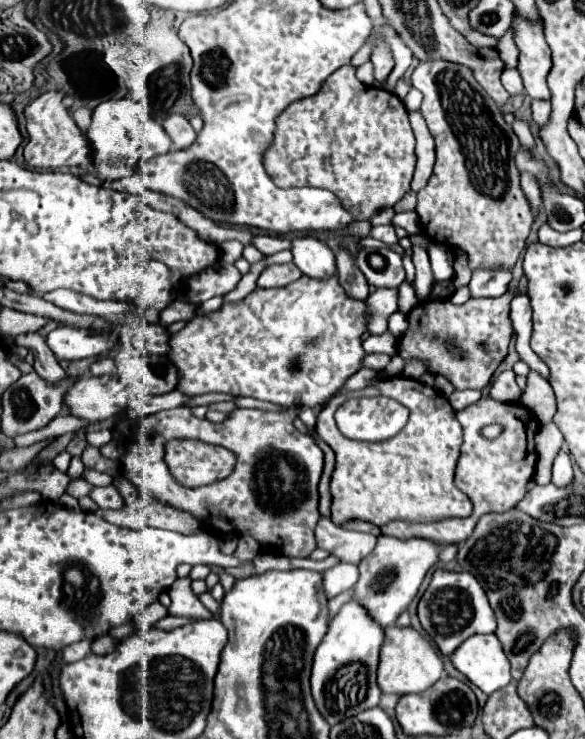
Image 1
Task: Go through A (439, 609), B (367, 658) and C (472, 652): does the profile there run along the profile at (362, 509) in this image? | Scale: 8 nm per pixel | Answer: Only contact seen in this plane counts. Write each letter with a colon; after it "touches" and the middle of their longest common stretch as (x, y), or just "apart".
A: apart
B: apart
C: apart

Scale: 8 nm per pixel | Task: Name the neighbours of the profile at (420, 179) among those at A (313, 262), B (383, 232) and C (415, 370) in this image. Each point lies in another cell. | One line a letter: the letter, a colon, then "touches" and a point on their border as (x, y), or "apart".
A: apart
B: apart
C: apart

